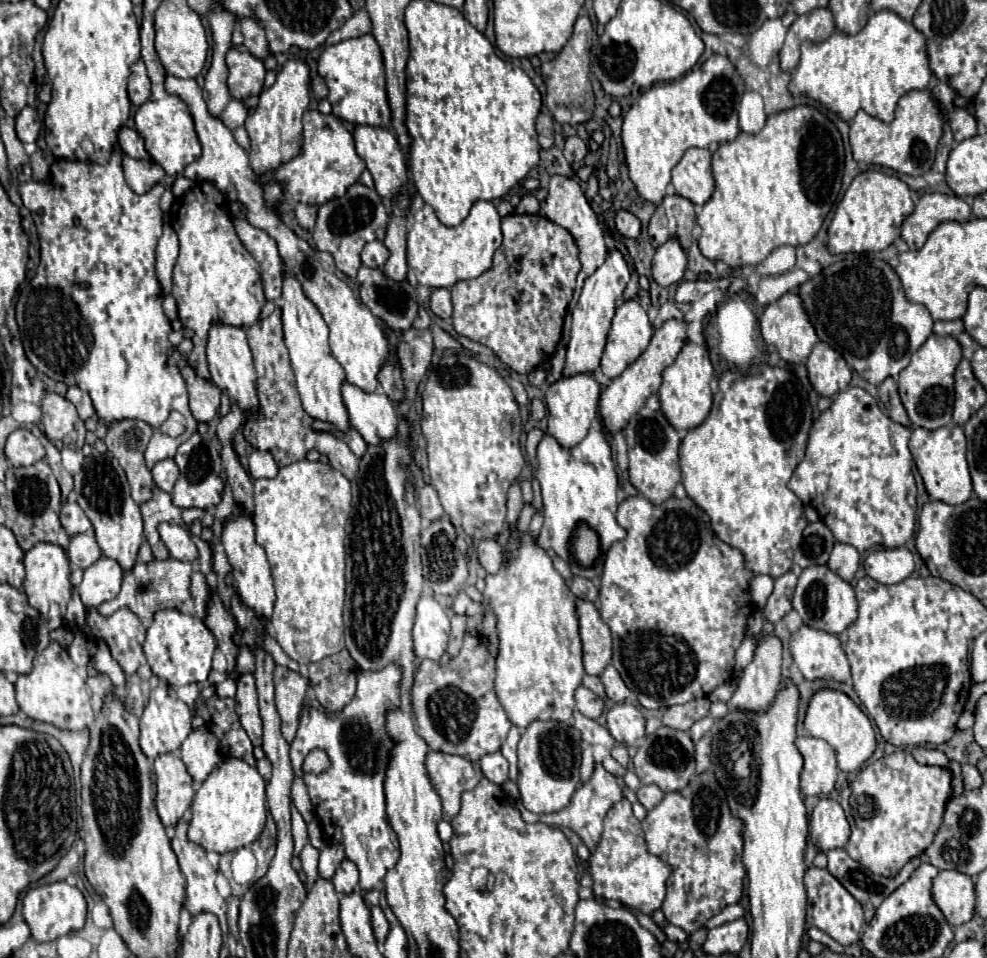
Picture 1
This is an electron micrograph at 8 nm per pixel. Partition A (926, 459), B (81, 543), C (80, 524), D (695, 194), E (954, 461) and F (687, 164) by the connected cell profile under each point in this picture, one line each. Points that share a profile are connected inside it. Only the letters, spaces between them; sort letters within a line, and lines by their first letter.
A E
B
C
D F

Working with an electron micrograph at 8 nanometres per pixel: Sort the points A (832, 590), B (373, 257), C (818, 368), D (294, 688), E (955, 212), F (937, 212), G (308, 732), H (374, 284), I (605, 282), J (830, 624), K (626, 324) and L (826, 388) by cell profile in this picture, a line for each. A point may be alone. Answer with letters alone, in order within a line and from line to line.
A J
B
C L
D
E F
G
H
I
K

